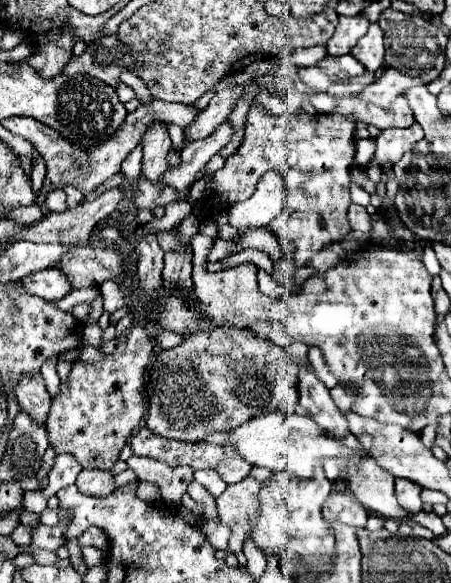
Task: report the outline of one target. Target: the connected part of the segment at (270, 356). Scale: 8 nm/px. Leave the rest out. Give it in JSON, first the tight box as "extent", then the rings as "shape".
{"extent":[146,326,298,442],"shape":[[[232,326],[192,332],[176,348],[156,352],[154,362],[150,366],[146,394],[148,394],[146,428],[150,428],[154,434],[162,438],[184,442],[202,442],[214,432],[234,430],[244,422],[268,412],[294,414],[294,408],[298,404],[296,370],[286,360],[284,350],[270,340],[258,338],[248,328]]]}

